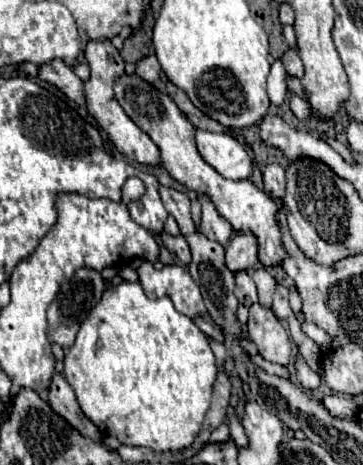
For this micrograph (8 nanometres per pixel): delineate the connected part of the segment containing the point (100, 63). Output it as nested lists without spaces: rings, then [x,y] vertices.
[[[109,40],[103,42],[87,42],[83,48],[83,56],[89,64],[89,80],[83,82],[83,92],[85,92],[85,102],[87,102],[87,112],[99,122],[99,126],[109,134],[111,142],[115,148],[125,154],[129,160],[135,160],[139,164],[151,164],[157,166],[159,160],[159,148],[153,144],[153,140],[125,114],[125,110],[119,106],[113,94],[113,84],[115,80],[123,74],[123,58],[115,50],[115,46]]]

